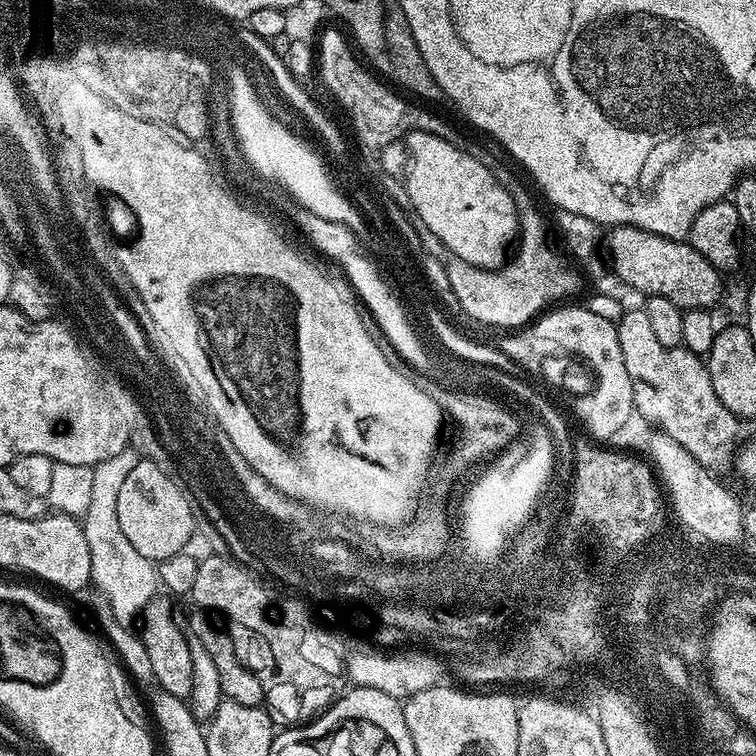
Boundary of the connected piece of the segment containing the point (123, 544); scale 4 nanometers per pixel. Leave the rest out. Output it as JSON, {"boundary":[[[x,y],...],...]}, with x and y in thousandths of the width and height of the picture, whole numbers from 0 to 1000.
{"boundary":[[[165,595],[122,619],[124,644],[119,657],[119,675],[108,685],[114,722],[119,722],[120,771],[124,778],[127,772],[127,783],[134,790],[144,794],[148,808],[160,823],[175,823],[179,815],[181,819],[209,783],[208,747],[188,738],[188,733],[183,733],[183,728],[172,722],[167,706],[161,706],[160,693],[156,692],[156,653],[161,636],[169,631],[172,622],[177,622],[181,607],[181,599]]]}

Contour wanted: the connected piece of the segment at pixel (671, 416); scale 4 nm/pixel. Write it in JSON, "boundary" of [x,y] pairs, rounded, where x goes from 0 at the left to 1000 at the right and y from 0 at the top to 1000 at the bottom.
{"boundary":[[[832,406],[815,429],[815,435],[817,458],[823,458],[823,475],[828,479],[828,491],[833,493],[833,505],[839,511],[840,549],[892,579],[938,622],[958,619],[967,608],[970,612],[980,591],[979,581],[984,577],[987,561],[979,552],[966,548],[955,532],[950,532],[935,480],[903,458],[876,458],[851,406]]]}

